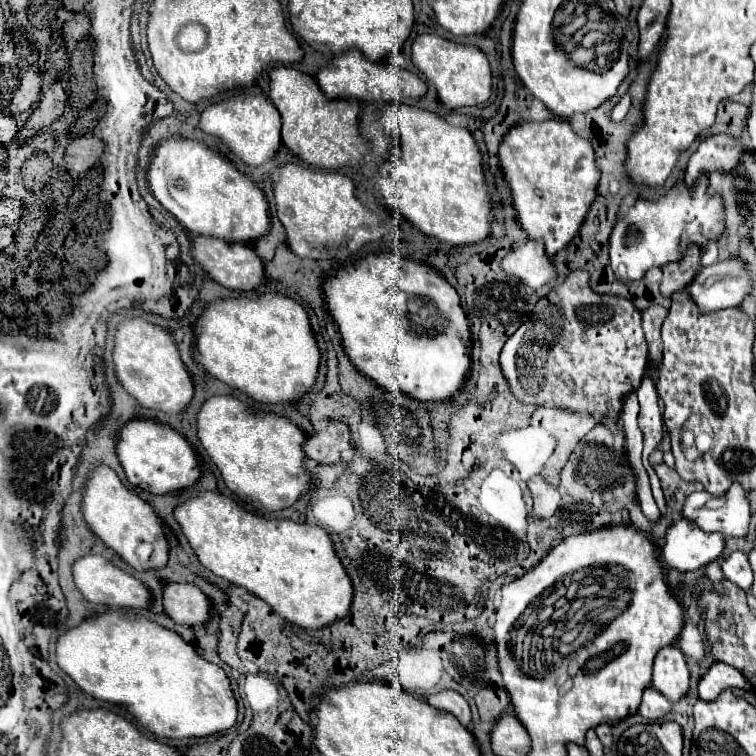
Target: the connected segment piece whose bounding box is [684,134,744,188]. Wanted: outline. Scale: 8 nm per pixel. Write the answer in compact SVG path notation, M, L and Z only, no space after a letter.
M726 134L706 138L700 148L692 154L686 170L686 186L696 186L696 180L712 172L730 172L738 166L744 146Z

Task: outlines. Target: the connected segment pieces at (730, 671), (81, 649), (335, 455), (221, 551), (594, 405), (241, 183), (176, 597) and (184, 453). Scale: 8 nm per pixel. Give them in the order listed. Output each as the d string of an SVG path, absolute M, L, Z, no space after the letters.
M714 662L706 674L700 678L700 684L698 684L698 698L702 702L712 702L716 700L716 696L726 690L726 688L732 688L732 686L738 686L738 688L752 688L750 682L740 674L740 670L736 670L734 666L726 664L726 662Z
M108 610L66 630L56 642L58 666L90 696L124 704L138 722L162 738L200 738L236 722L236 698L224 670L204 660L176 632L128 612Z
M330 422L324 430L312 432L304 442L304 452L318 464L336 464L350 448L350 430L344 422Z
M210 490L176 506L174 518L204 568L262 598L286 622L302 628L324 628L348 614L352 584L320 526L256 516Z
M578 270L552 288L542 300L536 302L532 316L508 338L500 352L500 370L504 380L522 404L542 404L576 414L602 414L618 416L622 398L636 392L648 366L648 344L640 326L640 312L622 296L596 294L588 286L588 274Z
M170 136L156 144L148 166L148 188L154 198L192 234L212 234L228 242L250 244L270 226L264 192L228 158L200 140Z
M166 582L164 584L164 612L178 624L204 624L210 614L210 600L194 584Z
M134 418L124 424L116 442L116 454L132 486L140 486L150 494L166 494L192 486L200 478L196 454L188 440L174 428L154 420Z

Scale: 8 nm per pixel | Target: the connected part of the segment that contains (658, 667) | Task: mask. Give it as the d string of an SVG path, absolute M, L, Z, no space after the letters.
M666 646L656 654L652 686L670 702L678 702L688 692L688 668L680 648Z

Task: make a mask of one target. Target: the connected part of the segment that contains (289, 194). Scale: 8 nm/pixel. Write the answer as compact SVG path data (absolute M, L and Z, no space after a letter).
M284 164L272 186L276 212L288 236L288 248L300 258L344 258L386 234L378 214L354 198L354 182L342 172Z

